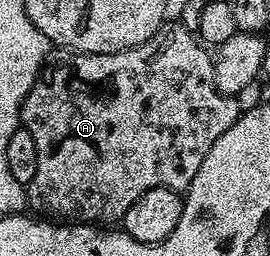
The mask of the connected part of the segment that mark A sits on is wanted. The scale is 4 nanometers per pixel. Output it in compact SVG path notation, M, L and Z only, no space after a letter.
M176 20L172 24L164 24L148 42L135 46L132 50L118 50L112 54L80 54L66 48L55 48L48 53L43 69L39 72L39 79L25 96L21 107L22 129L33 136L37 144L37 176L25 187L27 192L27 206L43 216L50 216L55 220L66 220L71 224L115 224L129 212L129 208L149 188L164 186L170 190L186 191L193 176L201 168L201 160L213 148L215 141L221 137L230 126L237 121L241 113L241 102L238 97L223 94L215 83L215 64L208 47L200 42L192 31L184 28L182 21Z

